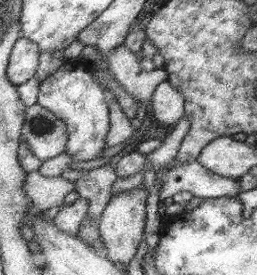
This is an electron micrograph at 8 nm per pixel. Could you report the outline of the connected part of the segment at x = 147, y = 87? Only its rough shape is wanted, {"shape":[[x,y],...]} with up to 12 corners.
{"shape":[[124,45],[107,59],[115,81],[136,103],[152,104],[169,72],[142,70]]}

